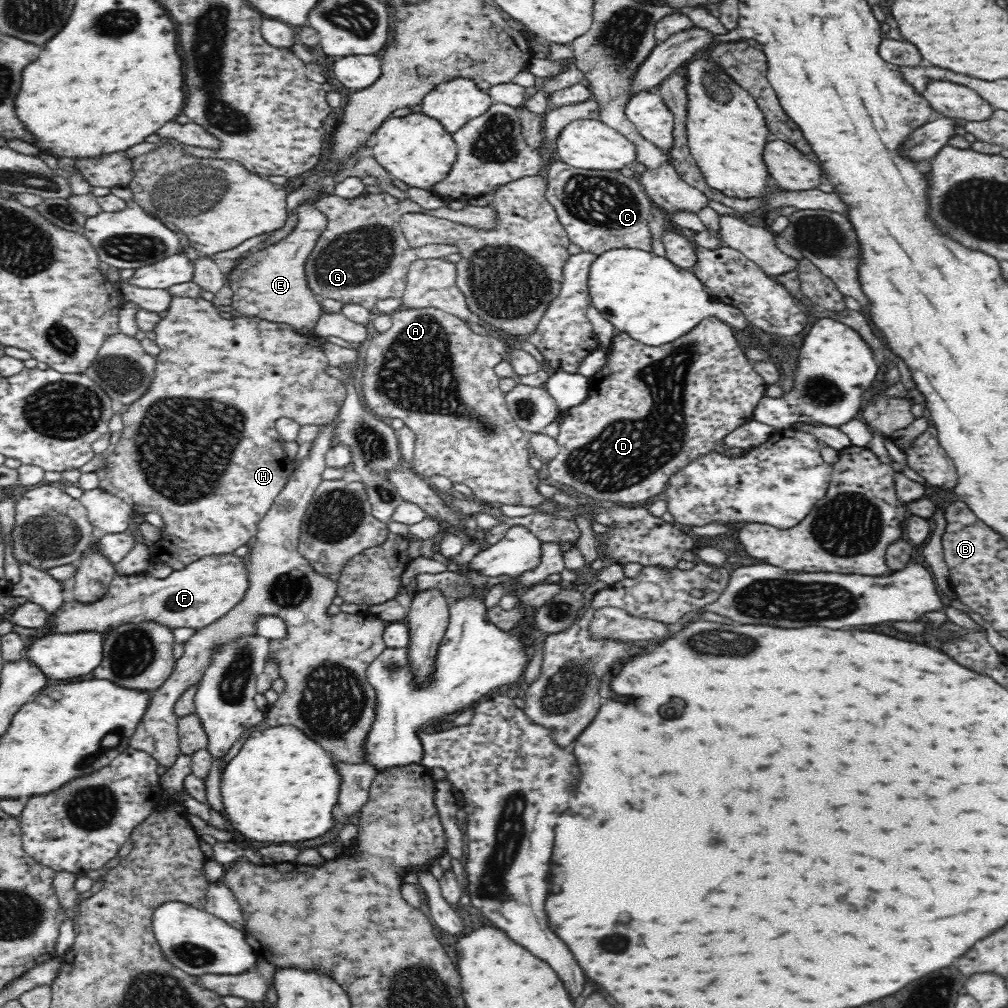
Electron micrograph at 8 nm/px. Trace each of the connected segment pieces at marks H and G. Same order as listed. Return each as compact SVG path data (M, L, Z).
M171 296L170 308L166 312L166 317L161 318L153 330L156 333L156 344L160 347L160 354L155 356L157 361L156 376L144 396L128 405L123 412L123 430L119 440L105 453L103 463L95 474L98 476L99 487L102 490L121 498L137 515L148 514L148 512L160 514L165 525L160 528L160 541L153 545L154 554L151 560L158 564L168 564L175 571L186 568L188 564L192 564L204 556L233 553L236 548L246 545L250 538L256 536L259 522L272 508L273 500L288 483L293 472L292 461L280 451L284 440L277 431L276 420L288 417L301 426L332 422L336 416L339 416L347 393L346 387L338 378L326 374L329 362L324 354L323 344L319 342L319 337L314 334L300 334L284 323L273 323L246 315L226 319L220 317L215 303L206 301L199 296L196 298Z
M386 191L362 194L352 199L325 194L314 205L318 207L318 211L324 213L328 224L305 262L308 287L320 299L332 298L342 304L362 305L374 314L374 305L378 300L403 297L408 268L412 262L420 259L443 259L444 256L457 252L457 248L452 245L430 243L421 247L410 247L400 227L403 214L424 213L478 229L493 229L497 223L497 212L491 206L468 205L460 210L448 206L425 209L414 200L396 199Z

